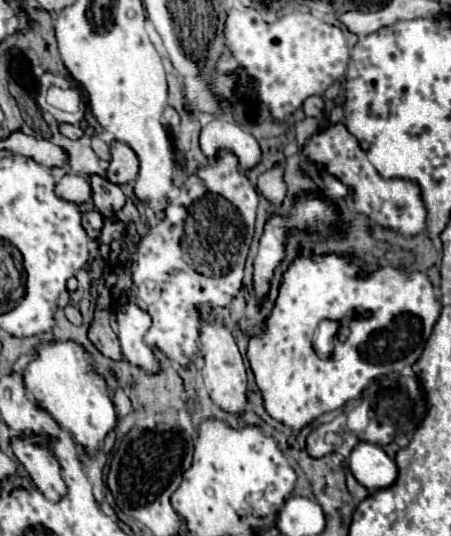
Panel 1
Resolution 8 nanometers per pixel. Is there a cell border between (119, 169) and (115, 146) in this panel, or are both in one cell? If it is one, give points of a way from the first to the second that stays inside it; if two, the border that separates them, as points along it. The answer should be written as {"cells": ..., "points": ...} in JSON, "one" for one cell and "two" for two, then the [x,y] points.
{"cells":"one","points":[[125,159]]}

